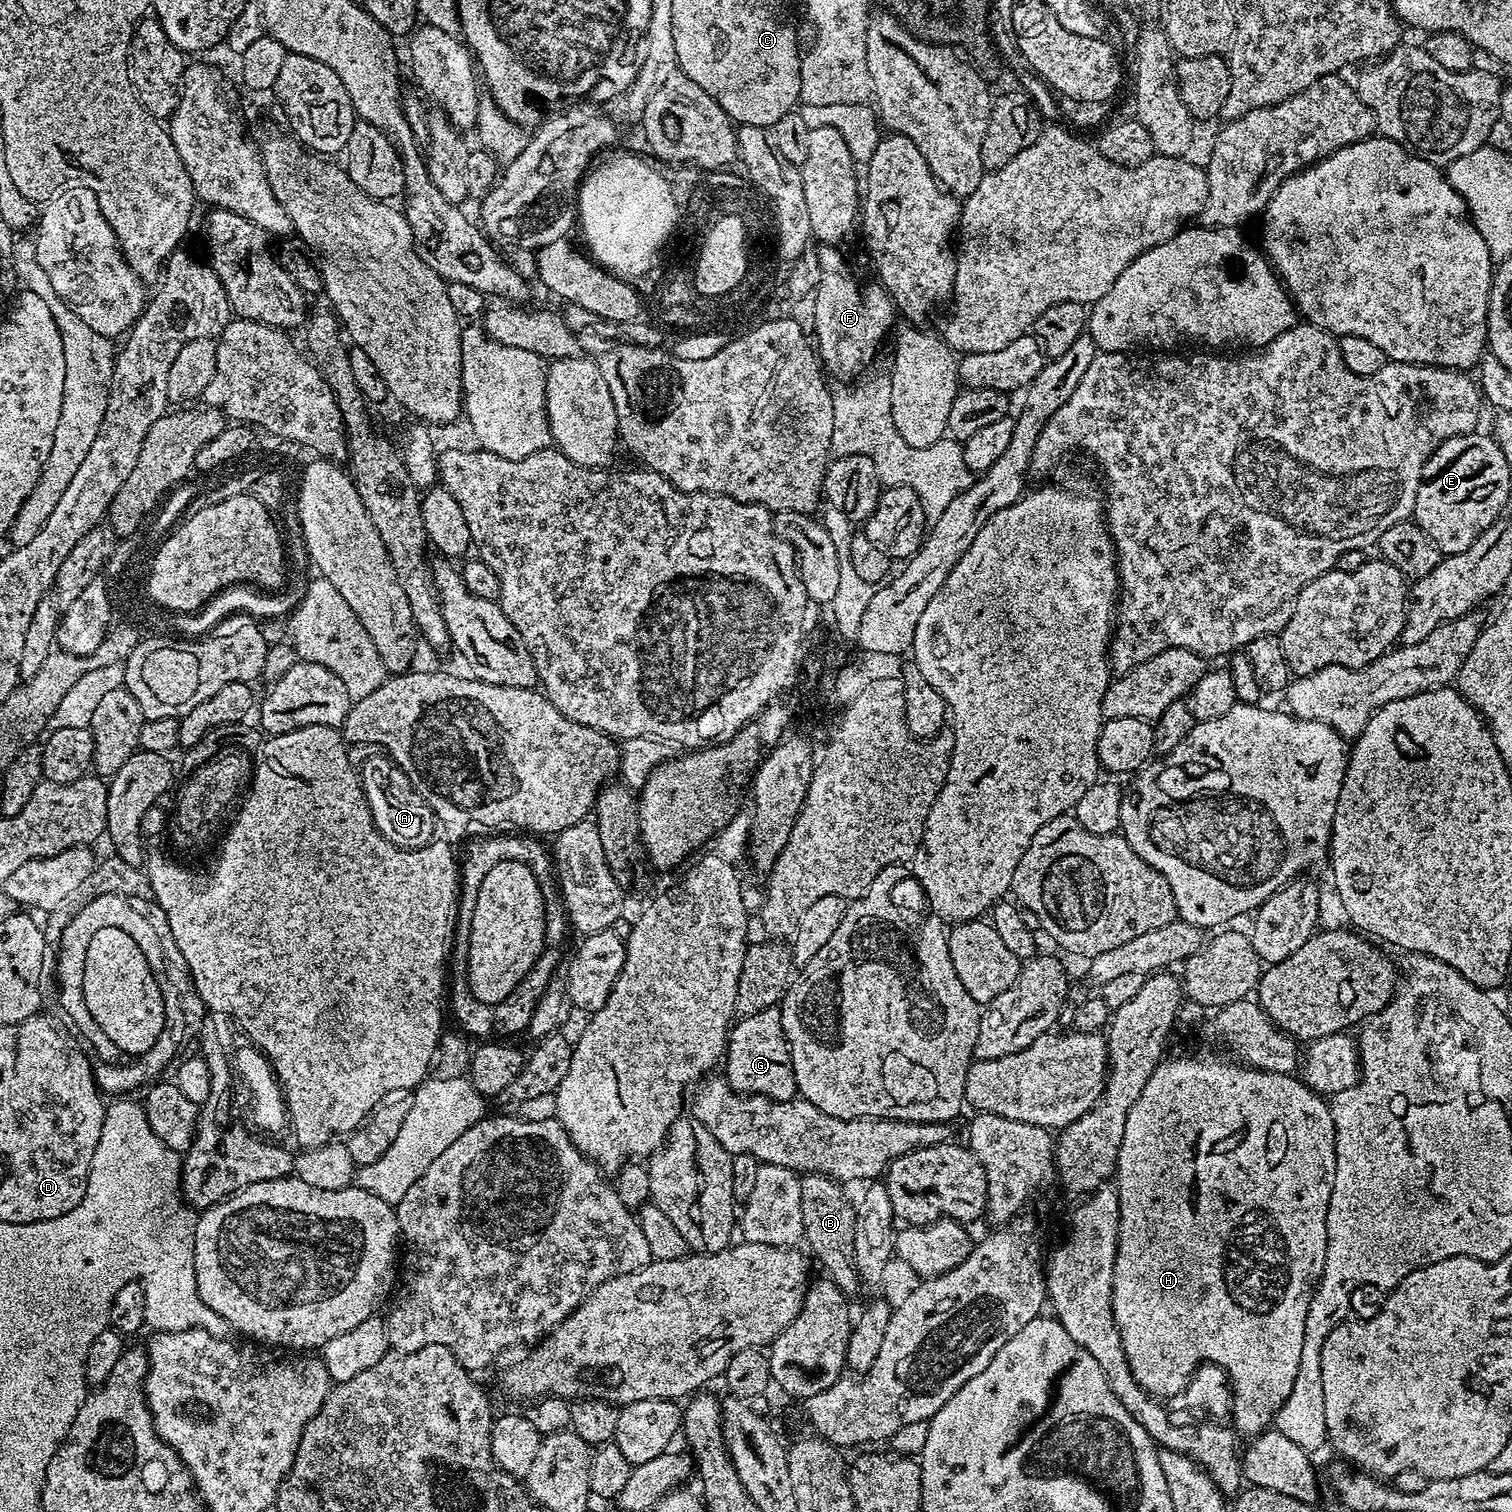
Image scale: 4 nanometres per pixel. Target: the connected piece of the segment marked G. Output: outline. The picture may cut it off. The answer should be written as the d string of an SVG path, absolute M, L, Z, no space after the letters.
M779 1007L758 1014L739 1017L728 1033L728 1047L722 1061L723 1075L735 1092L749 1096L765 1096L771 1100L797 1099L792 1055L782 1030Z

